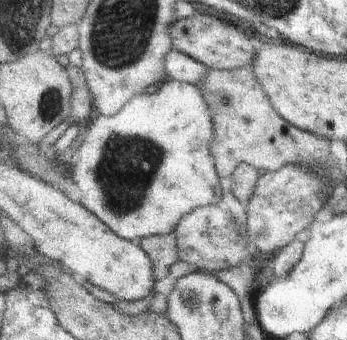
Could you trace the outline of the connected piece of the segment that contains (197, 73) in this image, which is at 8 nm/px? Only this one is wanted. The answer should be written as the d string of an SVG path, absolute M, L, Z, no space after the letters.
M174 47L165 61L168 79L182 80L187 83L197 84L204 82L212 70L200 59L186 54L178 47Z

